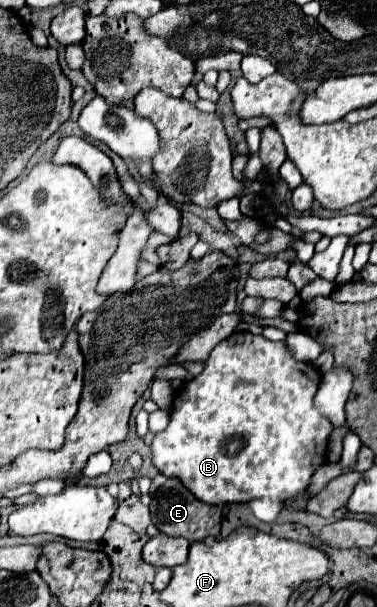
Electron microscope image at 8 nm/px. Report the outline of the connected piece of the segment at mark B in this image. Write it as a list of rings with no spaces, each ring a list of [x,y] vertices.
[[[250,332],[232,334],[220,342],[206,368],[174,398],[170,424],[152,442],[152,462],[168,478],[178,478],[198,500],[206,504],[250,502],[256,498],[288,500],[306,490],[312,474],[326,460],[326,446],[332,424],[316,412],[312,398],[320,374],[314,366],[290,356],[282,342],[266,340]]]

